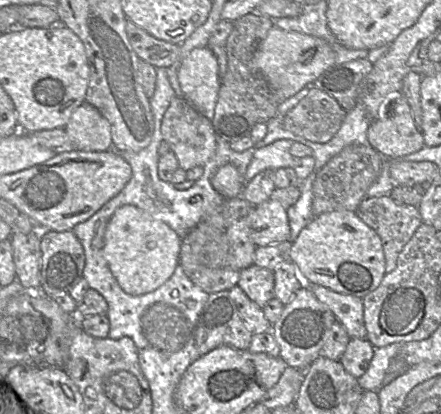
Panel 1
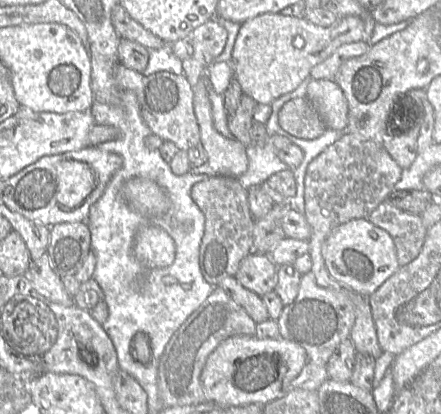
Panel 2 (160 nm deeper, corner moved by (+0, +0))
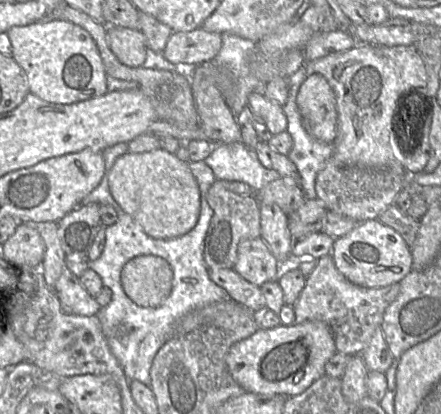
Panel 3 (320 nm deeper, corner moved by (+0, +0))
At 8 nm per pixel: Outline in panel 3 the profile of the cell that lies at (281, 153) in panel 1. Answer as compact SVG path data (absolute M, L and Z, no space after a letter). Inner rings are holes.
M242 141L215 144L212 153L204 161L217 180L244 182L256 192L281 177L276 170L264 167L255 150Z

